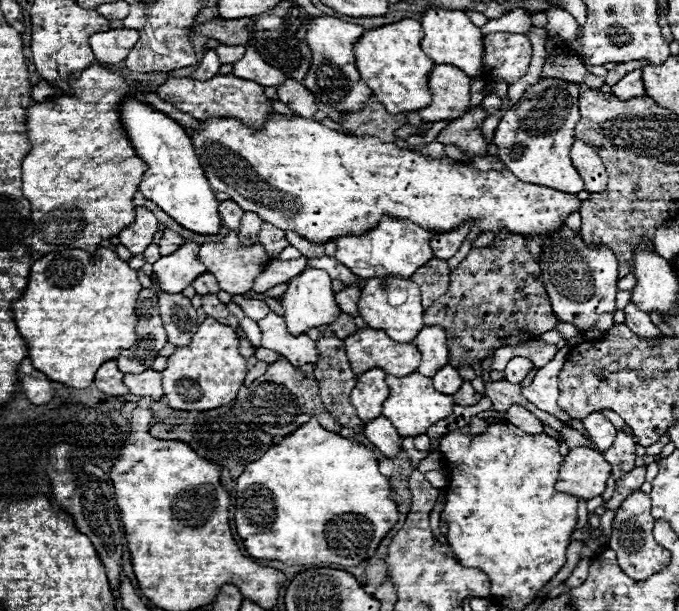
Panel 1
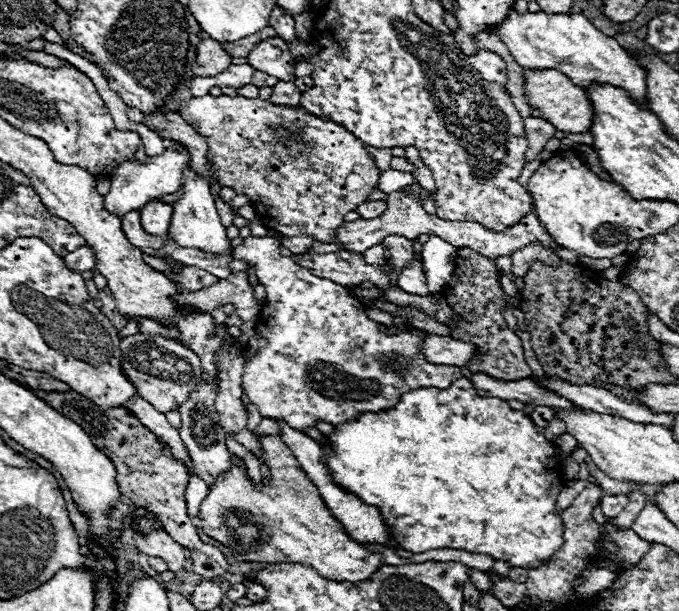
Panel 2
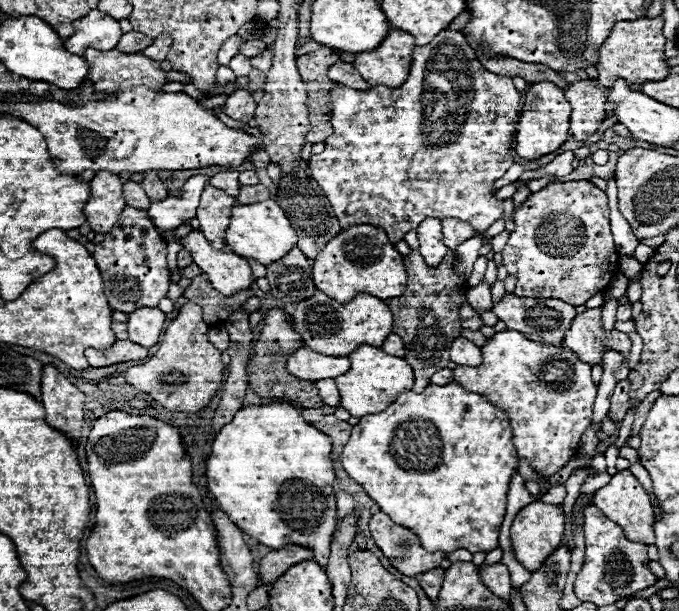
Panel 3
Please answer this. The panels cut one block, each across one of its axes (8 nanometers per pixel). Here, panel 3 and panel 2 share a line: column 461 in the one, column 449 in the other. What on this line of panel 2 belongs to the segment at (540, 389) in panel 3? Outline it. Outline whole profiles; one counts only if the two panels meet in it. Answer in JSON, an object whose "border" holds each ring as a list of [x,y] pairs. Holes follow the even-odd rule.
{"border":[[[248,236],[240,246],[232,250],[234,260],[242,260],[256,270],[258,280],[266,286],[266,300],[262,302],[260,316],[256,320],[256,330],[262,330],[260,336],[252,336],[246,344],[244,374],[242,374],[242,392],[258,408],[260,416],[284,418],[292,428],[304,430],[314,426],[318,420],[330,424],[342,424],[362,412],[378,412],[392,408],[404,392],[416,388],[448,388],[454,380],[462,378],[462,370],[456,366],[438,366],[428,364],[418,348],[422,330],[412,334],[386,334],[378,328],[378,322],[370,320],[364,312],[364,304],[348,292],[346,286],[340,286],[332,280],[318,278],[306,268],[294,264],[290,256],[280,256],[278,238],[274,236]]]}

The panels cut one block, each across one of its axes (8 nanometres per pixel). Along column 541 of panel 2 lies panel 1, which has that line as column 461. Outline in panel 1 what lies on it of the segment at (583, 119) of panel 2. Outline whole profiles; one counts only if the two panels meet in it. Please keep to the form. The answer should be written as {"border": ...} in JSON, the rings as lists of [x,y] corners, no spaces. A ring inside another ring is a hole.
{"border":[[[434,64],[428,80],[428,88],[432,92],[432,102],[424,108],[418,110],[418,116],[424,122],[440,122],[440,120],[456,120],[460,118],[468,106],[470,106],[470,76],[466,76],[460,68],[450,66],[450,64]]]}

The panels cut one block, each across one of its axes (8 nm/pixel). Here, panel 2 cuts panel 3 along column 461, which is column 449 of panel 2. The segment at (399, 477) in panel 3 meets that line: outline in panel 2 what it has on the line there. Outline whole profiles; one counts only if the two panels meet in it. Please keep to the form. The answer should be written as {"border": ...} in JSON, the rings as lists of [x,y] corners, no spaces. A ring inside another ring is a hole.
{"border":[[[460,378],[452,382],[448,388],[418,388],[402,394],[398,404],[388,410],[380,412],[364,412],[344,424],[334,426],[334,432],[326,436],[326,454],[324,454],[324,464],[330,472],[330,476],[344,488],[346,492],[352,492],[360,496],[366,504],[372,504],[378,508],[380,516],[384,516],[384,524],[398,542],[400,548],[420,554],[428,550],[440,550],[440,548],[456,548],[456,550],[466,550],[472,554],[488,554],[494,560],[506,560],[510,566],[528,566],[530,570],[544,564],[564,542],[562,538],[562,518],[560,514],[554,512],[556,496],[562,488],[562,464],[558,456],[554,458],[556,448],[550,440],[544,438],[542,428],[536,428],[532,420],[526,416],[526,412],[512,410],[506,400],[500,398],[482,398],[476,394],[474,386],[470,384],[468,378]]]}

